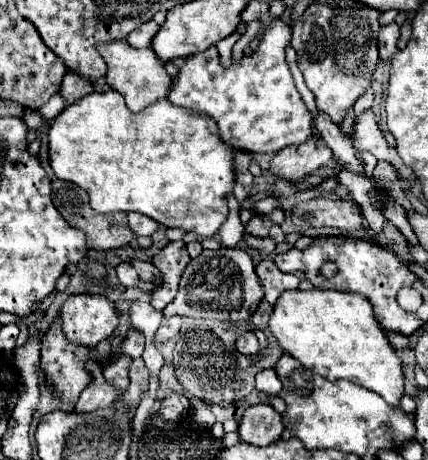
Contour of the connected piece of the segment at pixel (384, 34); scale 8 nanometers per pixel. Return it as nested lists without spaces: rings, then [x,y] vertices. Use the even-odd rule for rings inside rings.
[[[393,22],[389,26],[383,26],[379,32],[379,56],[383,60],[393,60],[393,56],[399,52],[397,40],[399,40],[399,26]]]

